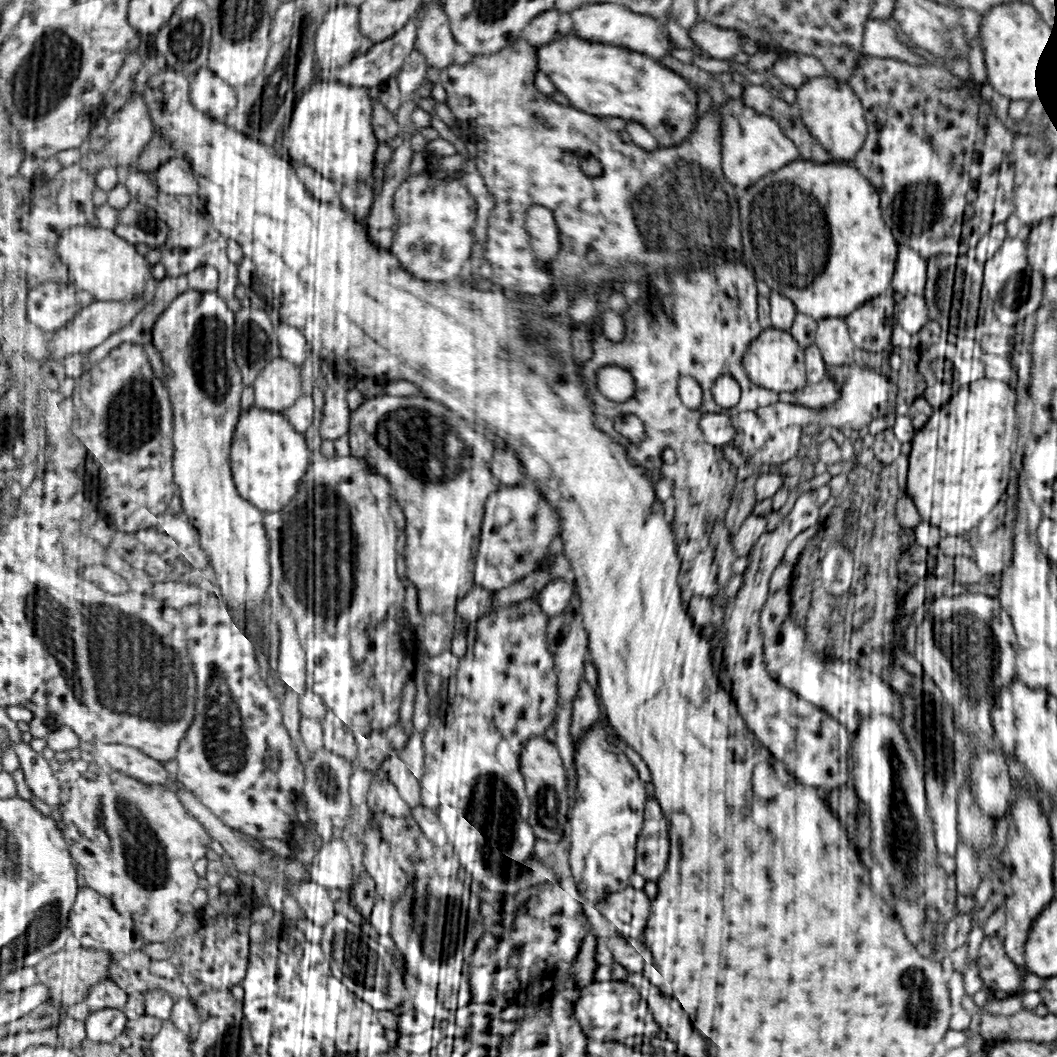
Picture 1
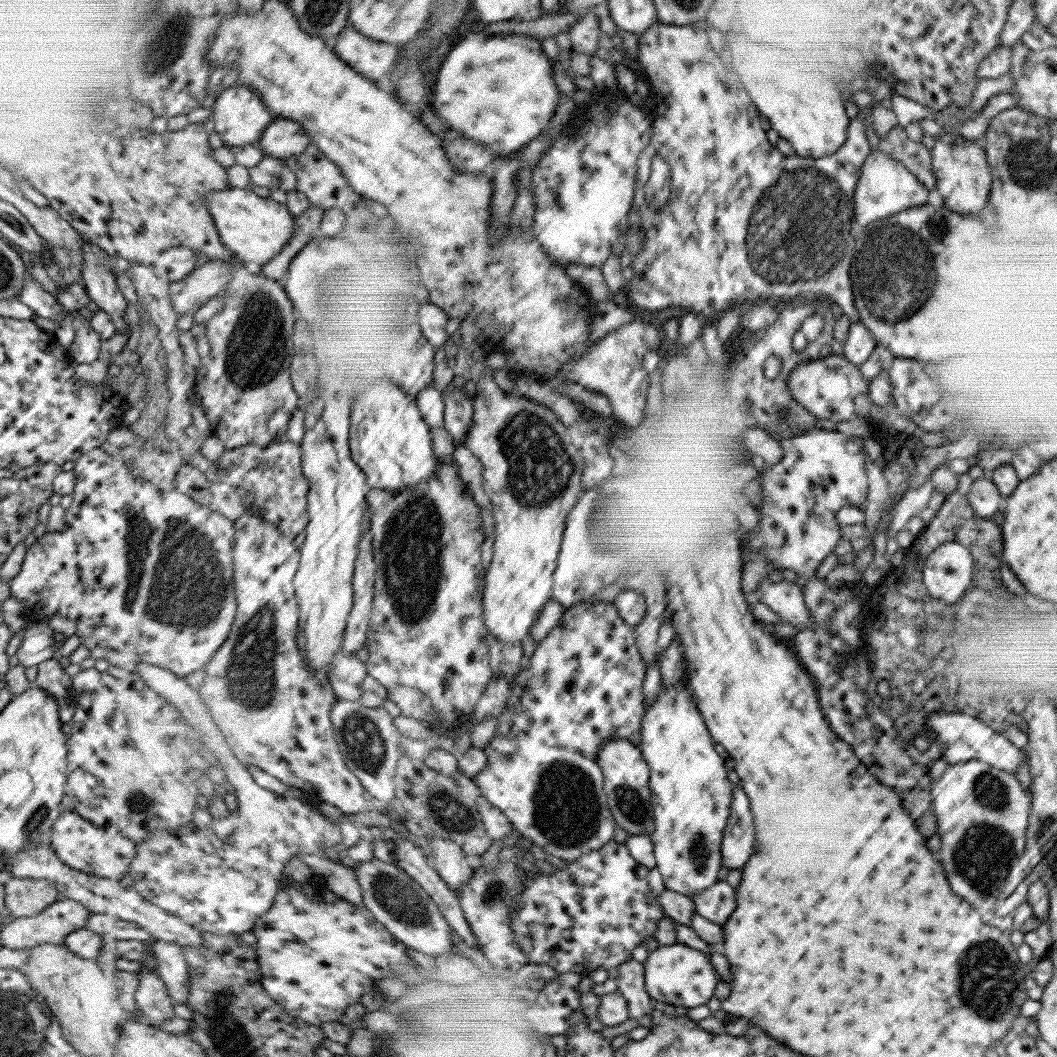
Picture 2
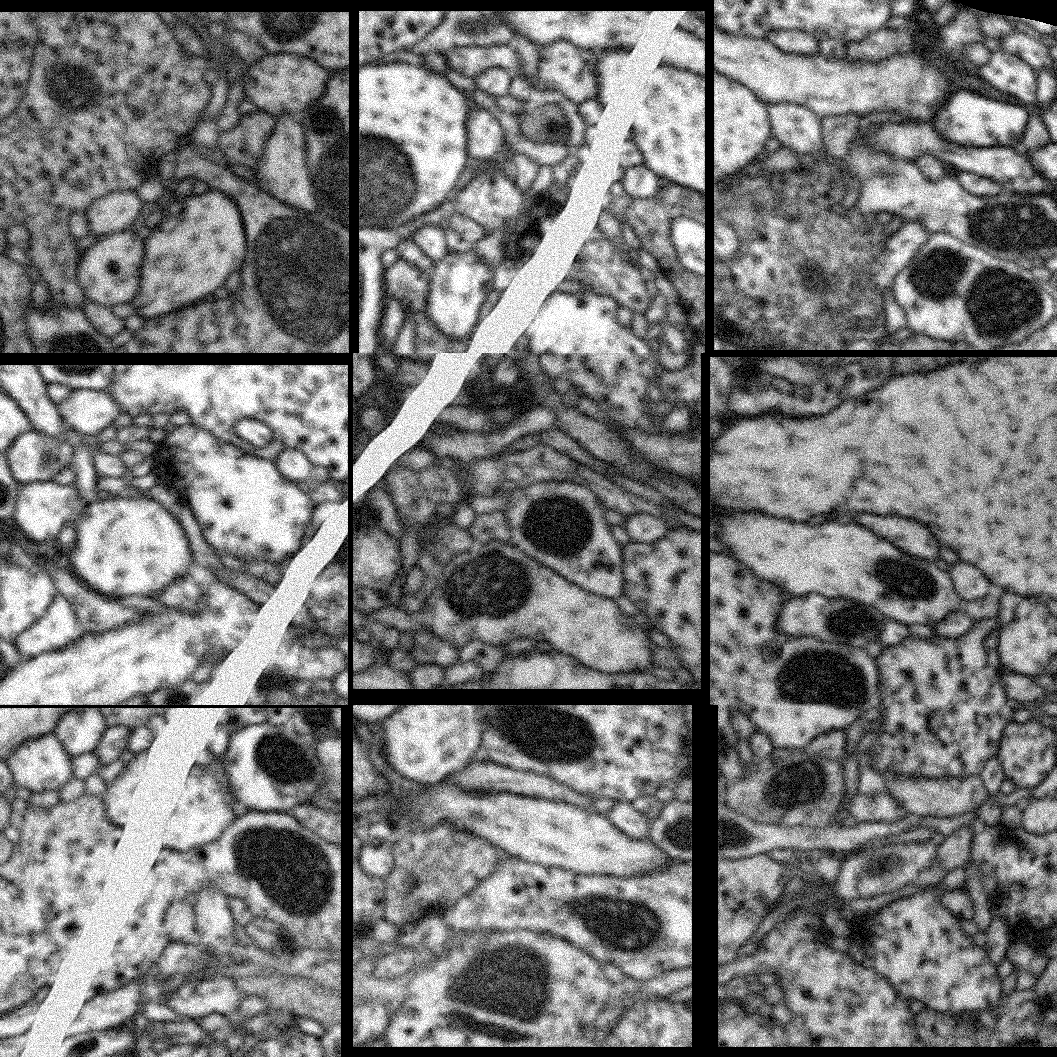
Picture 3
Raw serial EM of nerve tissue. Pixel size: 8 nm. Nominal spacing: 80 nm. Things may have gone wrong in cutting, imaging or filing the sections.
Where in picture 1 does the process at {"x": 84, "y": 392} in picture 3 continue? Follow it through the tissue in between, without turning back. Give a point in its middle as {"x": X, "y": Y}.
{"x": 436, "y": 40}

